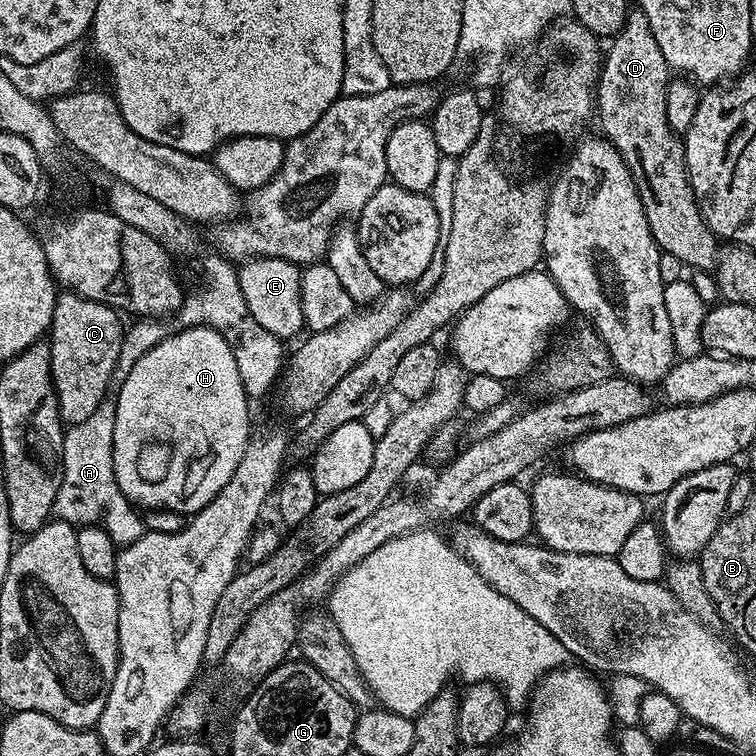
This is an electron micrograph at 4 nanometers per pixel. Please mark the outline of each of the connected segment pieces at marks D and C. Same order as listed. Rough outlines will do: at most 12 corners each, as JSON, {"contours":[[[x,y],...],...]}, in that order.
{"contours":[[[647,22],[611,37],[594,112],[661,252],[711,273],[718,237],[666,122]],[[64,290],[50,329],[60,418],[101,402],[126,329],[110,305]]]}

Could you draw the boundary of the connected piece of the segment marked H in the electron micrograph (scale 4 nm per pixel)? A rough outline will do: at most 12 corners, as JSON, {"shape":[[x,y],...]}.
{"shape":[[182,329],[118,394],[144,510],[202,511],[250,439],[236,351]]}

